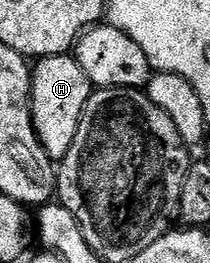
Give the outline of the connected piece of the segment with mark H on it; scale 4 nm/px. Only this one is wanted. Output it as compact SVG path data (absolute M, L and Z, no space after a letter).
M59 54L53 58L42 58L35 63L32 70L32 123L36 129L38 140L45 152L59 160L70 152L70 144L74 144L74 136L78 132L78 124L82 120L82 112L88 103L88 97L94 87L88 81L86 72L77 64L75 57Z

